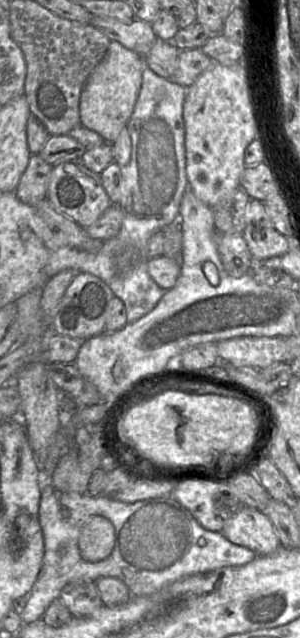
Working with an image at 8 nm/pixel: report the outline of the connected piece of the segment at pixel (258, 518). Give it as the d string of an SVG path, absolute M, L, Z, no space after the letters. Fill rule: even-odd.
M241 506L221 532L232 543L247 547L259 556L274 554L280 548L273 524L254 507Z

